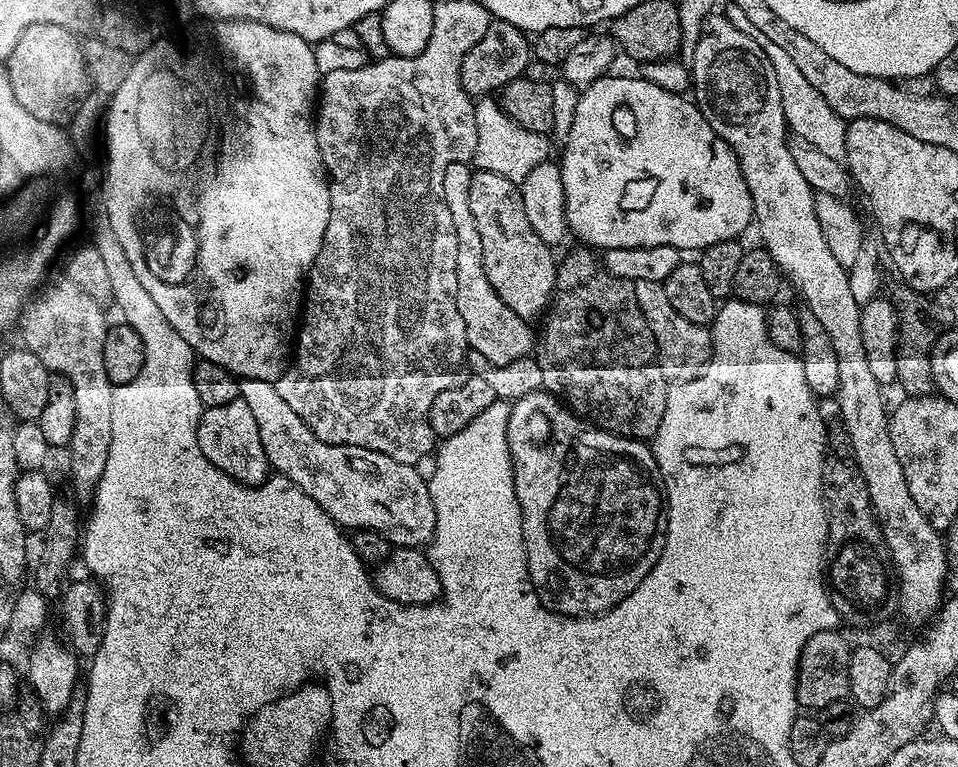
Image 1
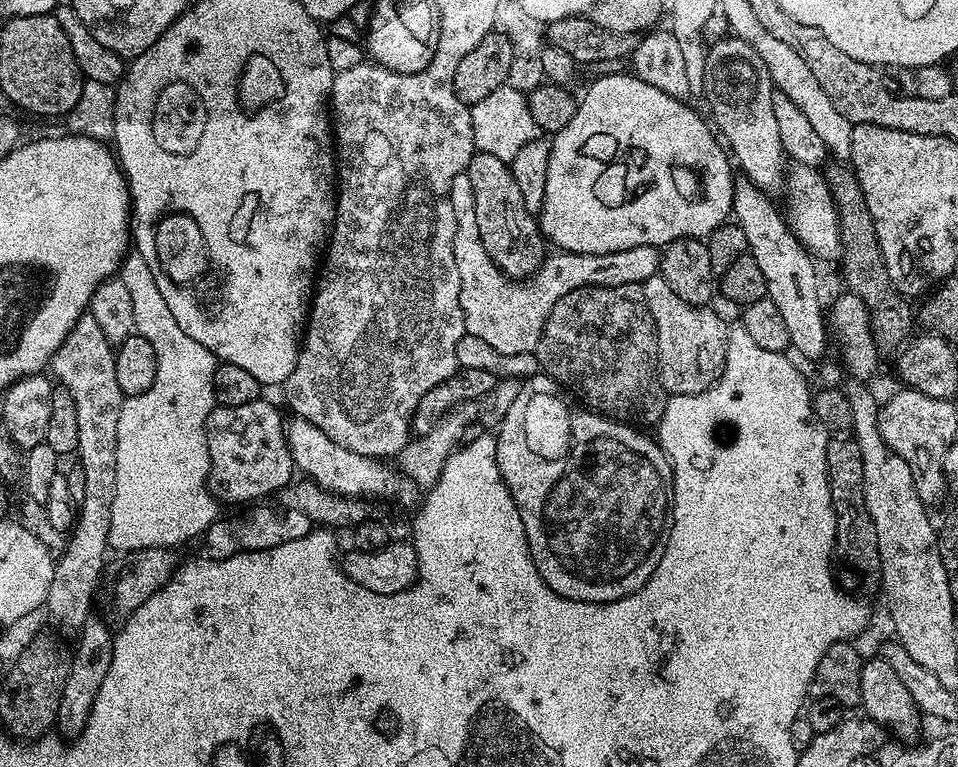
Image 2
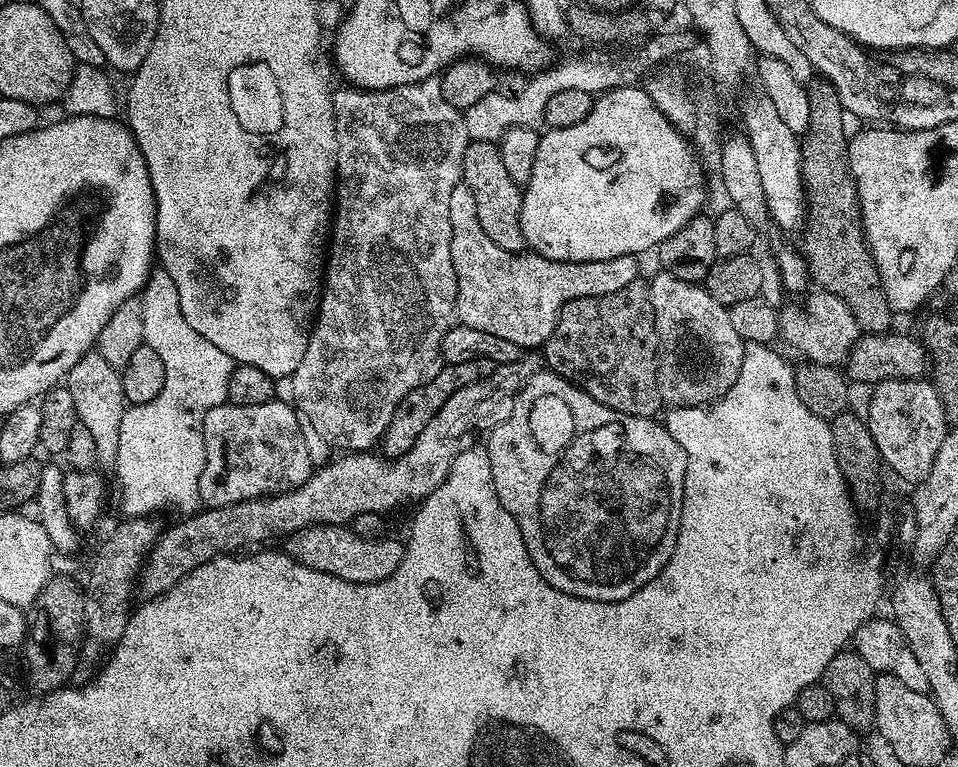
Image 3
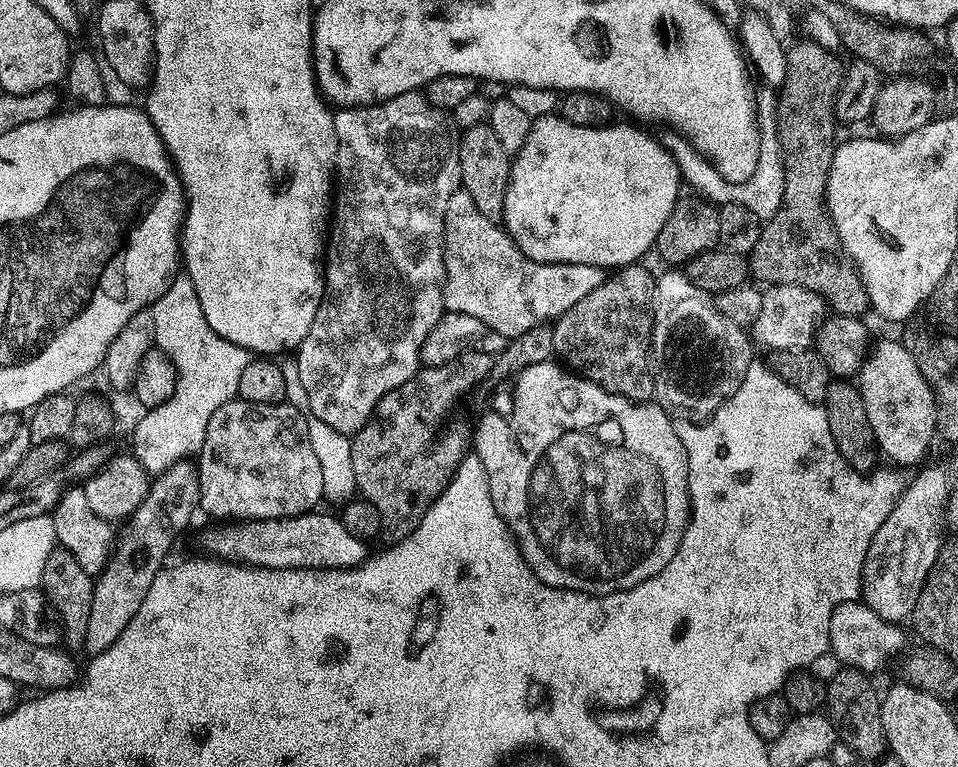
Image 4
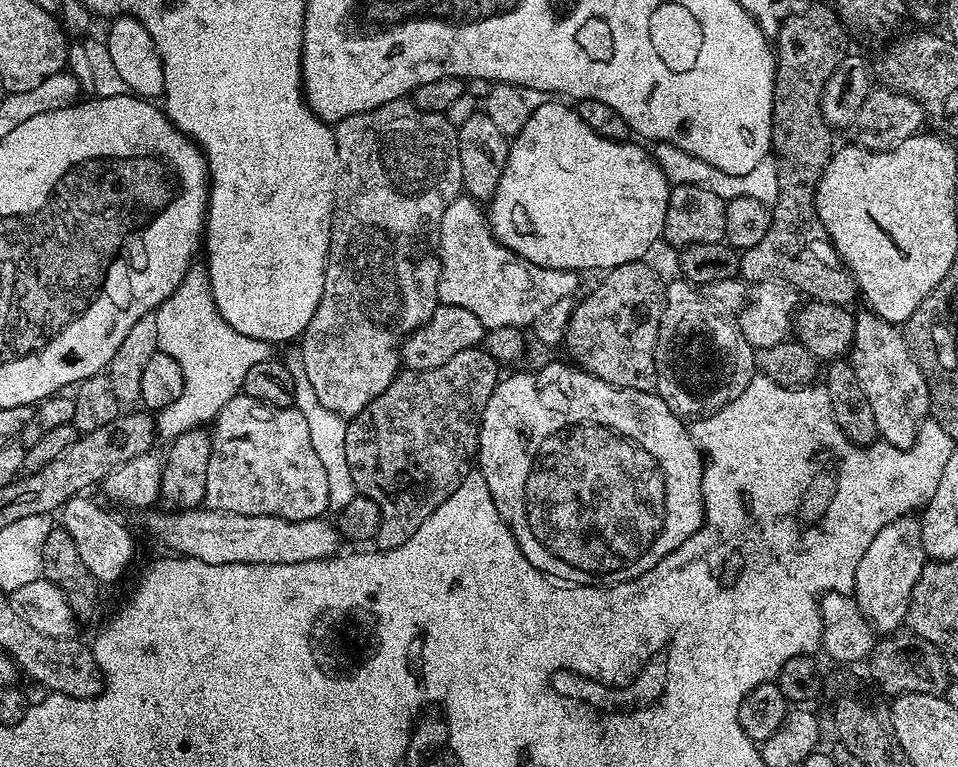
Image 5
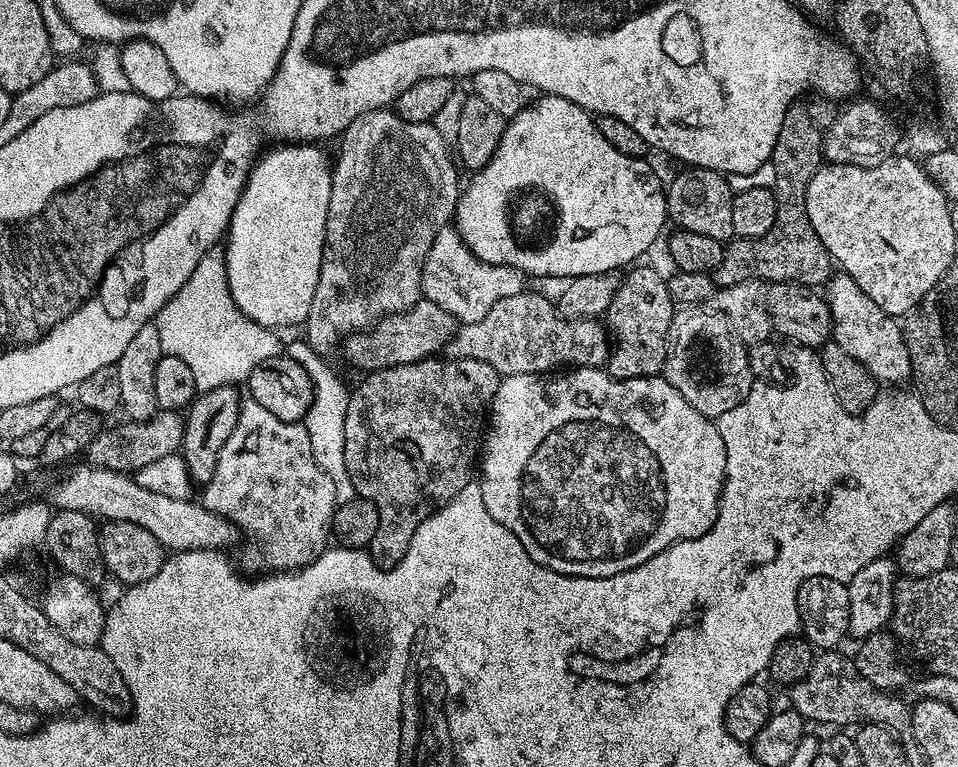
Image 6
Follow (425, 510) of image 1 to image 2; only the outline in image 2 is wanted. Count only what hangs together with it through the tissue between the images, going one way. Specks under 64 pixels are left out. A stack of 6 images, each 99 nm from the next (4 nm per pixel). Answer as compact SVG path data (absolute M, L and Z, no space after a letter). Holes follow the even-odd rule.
M292 418L287 421L286 435L288 449L292 455L292 462L297 473L303 474L313 484L322 486L335 496L354 496L357 498L373 498L372 496L392 496L396 494L402 503L408 504L412 500L411 483L399 471L387 468L383 459L375 456L354 454L354 450L346 450L346 446L338 446L318 426L308 420Z

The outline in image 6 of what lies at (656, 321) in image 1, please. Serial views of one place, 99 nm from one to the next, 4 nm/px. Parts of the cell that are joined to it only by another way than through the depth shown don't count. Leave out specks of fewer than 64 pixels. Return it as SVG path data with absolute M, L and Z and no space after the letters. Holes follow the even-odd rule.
M680 306L672 313L662 376L701 416L715 418L734 410L754 383L748 349L736 339L715 311L704 306Z

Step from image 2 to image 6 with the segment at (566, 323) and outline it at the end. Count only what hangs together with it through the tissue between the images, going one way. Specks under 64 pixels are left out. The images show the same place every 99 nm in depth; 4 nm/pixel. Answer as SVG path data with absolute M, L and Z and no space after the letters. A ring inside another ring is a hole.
M635 268L627 273L629 276L625 275L621 279L620 288L614 294L606 313L606 324L614 341L606 361L606 372L621 381L661 375L674 311L674 301L665 273L655 272L652 268Z

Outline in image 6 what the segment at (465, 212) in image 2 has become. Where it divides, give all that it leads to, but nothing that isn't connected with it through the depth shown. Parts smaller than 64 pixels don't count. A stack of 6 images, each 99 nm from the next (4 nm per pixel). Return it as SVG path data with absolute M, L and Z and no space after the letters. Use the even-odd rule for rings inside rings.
M452 226L438 230L438 238L434 238L430 254L426 254L420 275L423 299L434 302L434 306L442 306L442 310L446 310L460 324L479 322L486 318L486 310L490 310L494 302L502 302L502 298L511 298L525 291L524 283L526 277L517 268L479 260Z

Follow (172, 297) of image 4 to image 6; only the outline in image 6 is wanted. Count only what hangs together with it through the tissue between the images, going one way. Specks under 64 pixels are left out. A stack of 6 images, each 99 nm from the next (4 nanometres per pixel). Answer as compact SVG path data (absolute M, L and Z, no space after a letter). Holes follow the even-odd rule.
M219 247L210 251L194 266L194 274L186 278L186 286L162 306L154 321L165 356L182 358L194 374L197 393L218 390L218 386L240 386L250 370L266 358L281 355L279 331L258 326L234 302L228 285L226 262Z

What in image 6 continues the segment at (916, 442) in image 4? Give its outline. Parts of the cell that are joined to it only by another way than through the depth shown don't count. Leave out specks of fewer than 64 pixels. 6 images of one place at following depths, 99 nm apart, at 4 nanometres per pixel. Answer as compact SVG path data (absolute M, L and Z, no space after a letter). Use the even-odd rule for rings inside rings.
M837 271L829 279L826 285L826 299L832 315L831 339L834 343L842 346L842 350L846 350L850 358L862 362L862 366L866 366L866 370L870 370L870 374L881 385L903 385L900 383L911 377L912 367L897 317L886 315L882 306L877 306L871 298L866 298L866 294L862 294L862 286L858 286L854 278L842 271Z

